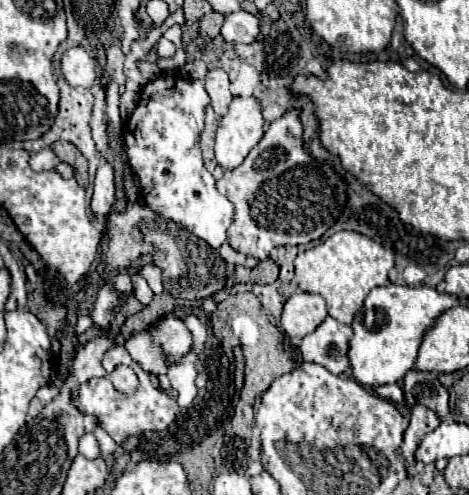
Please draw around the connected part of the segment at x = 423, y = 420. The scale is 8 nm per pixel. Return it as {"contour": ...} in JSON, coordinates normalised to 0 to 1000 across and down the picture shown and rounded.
{"contour":[[[883,818],[878,822],[878,838],[874,838],[874,859],[861,875],[861,903],[857,903],[857,919],[866,923],[870,939],[883,939],[883,911],[896,895],[896,887],[925,871],[938,859],[938,842],[930,838],[930,830],[904,822],[904,818]]]}

